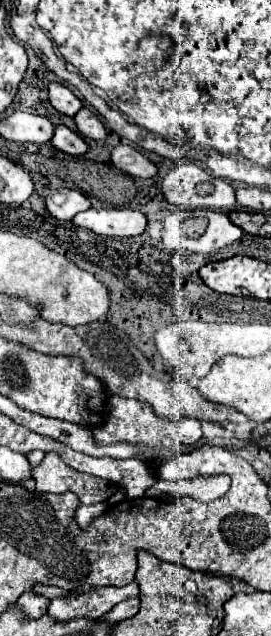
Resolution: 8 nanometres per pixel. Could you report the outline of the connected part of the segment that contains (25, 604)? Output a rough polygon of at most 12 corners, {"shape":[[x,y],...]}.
{"shape":[[32,592],[16,602],[28,618],[40,618],[48,610],[48,598]]}

